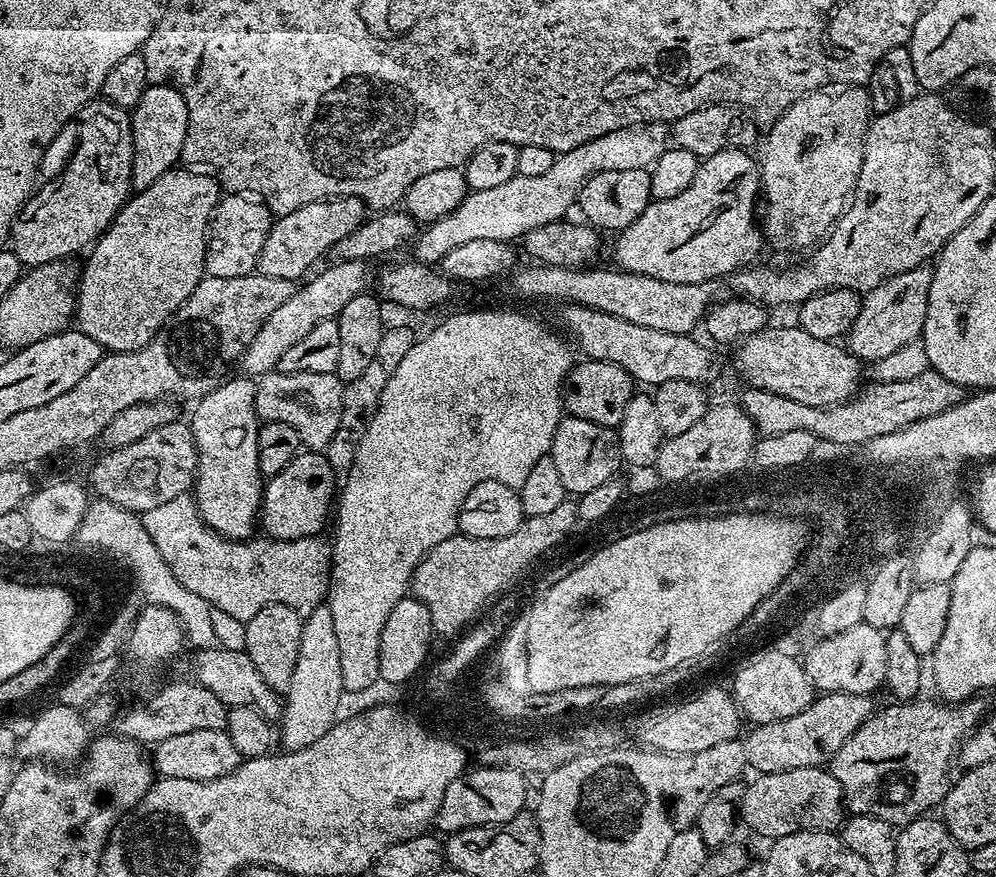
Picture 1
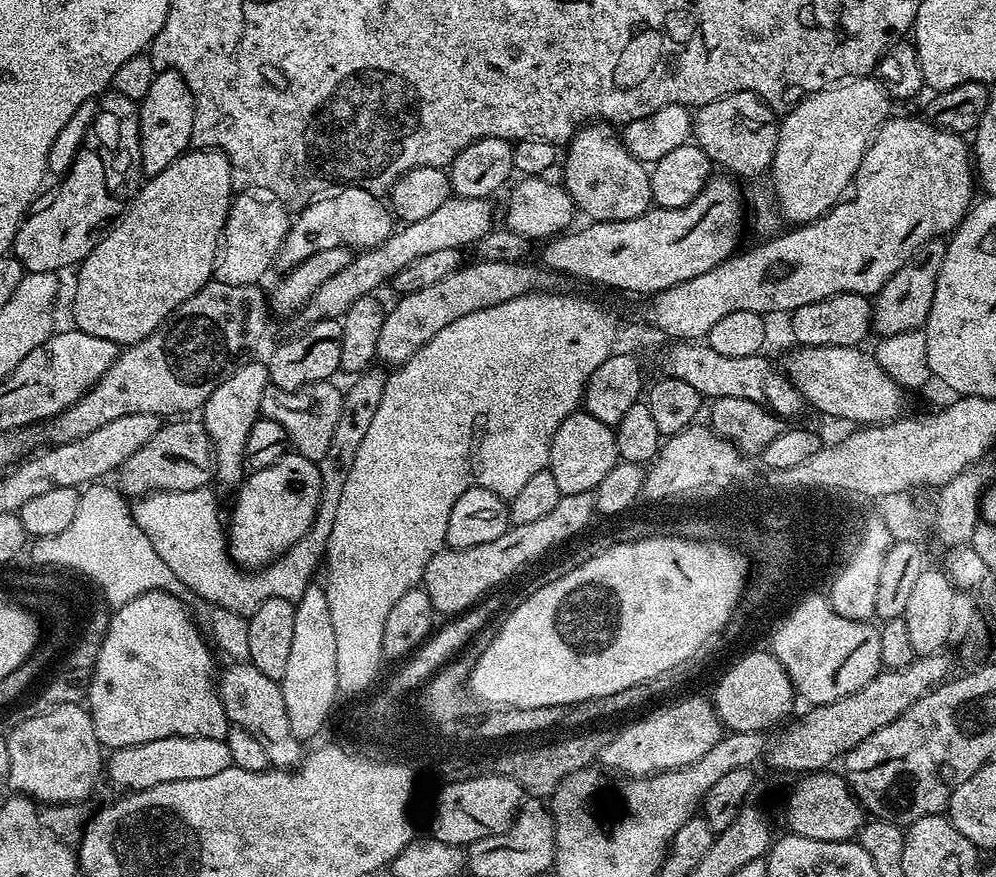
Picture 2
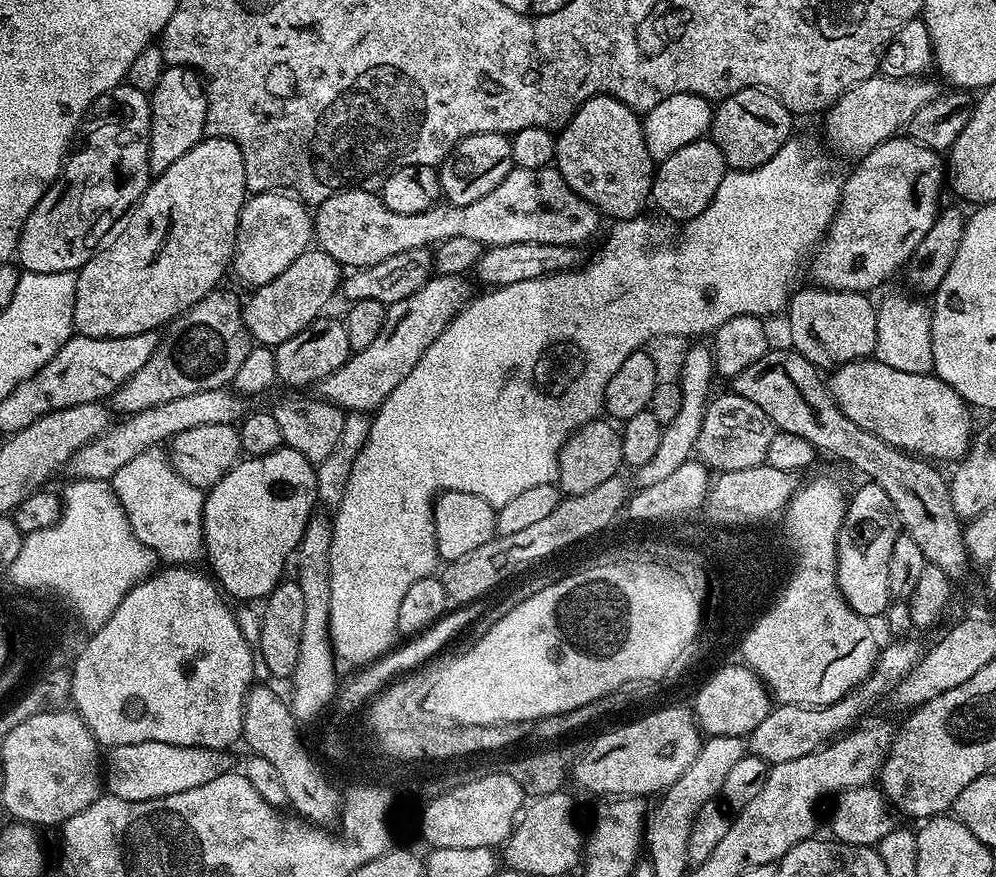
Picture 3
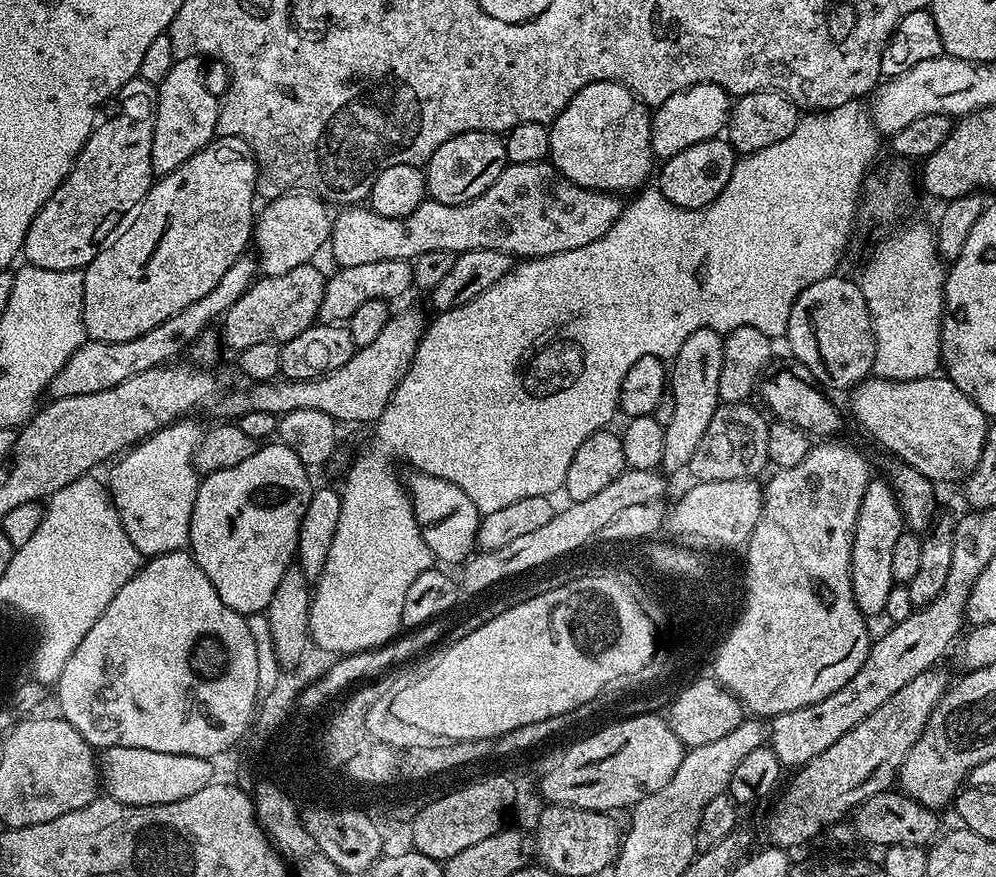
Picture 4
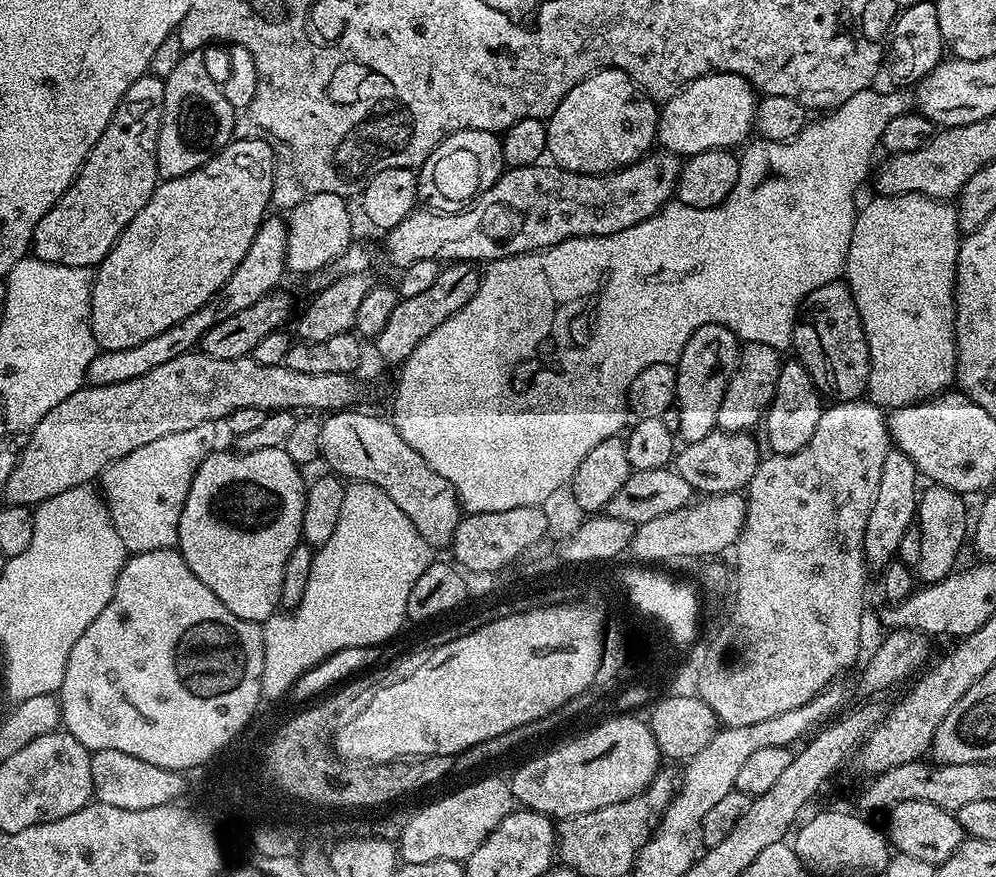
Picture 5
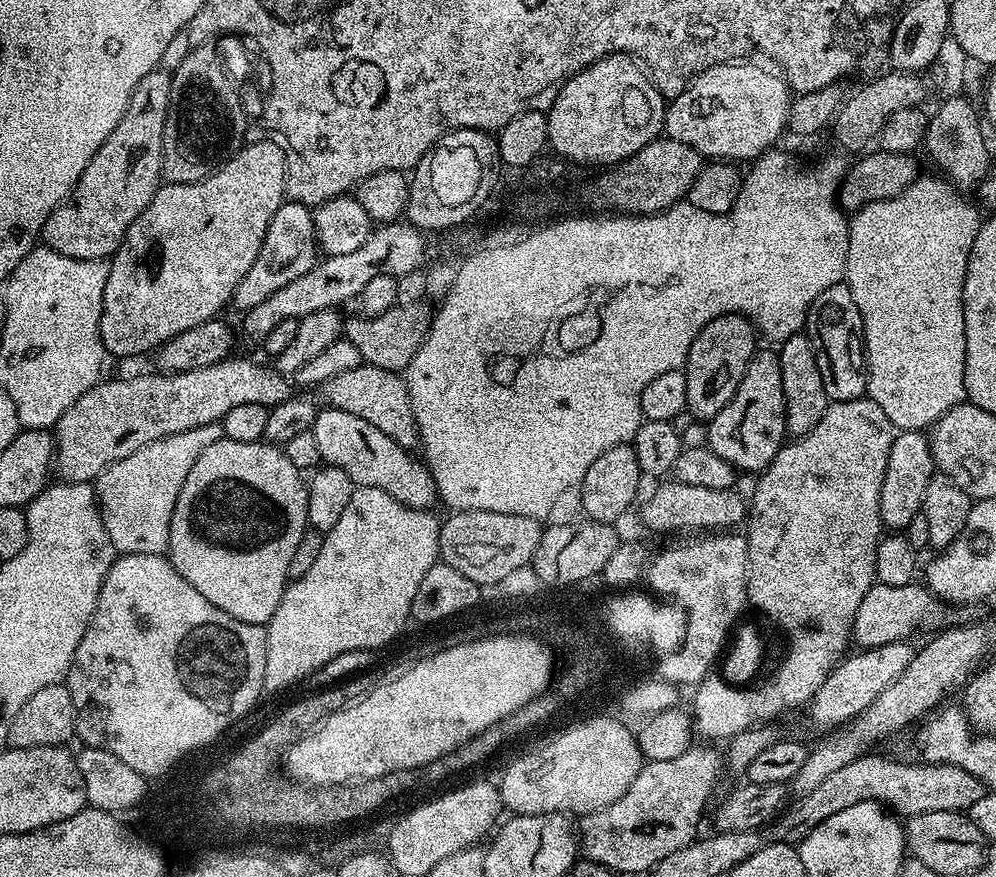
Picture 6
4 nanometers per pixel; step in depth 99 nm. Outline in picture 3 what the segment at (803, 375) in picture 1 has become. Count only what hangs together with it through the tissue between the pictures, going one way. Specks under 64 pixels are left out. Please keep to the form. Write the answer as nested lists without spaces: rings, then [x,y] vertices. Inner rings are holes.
[[[875,358],[842,364],[831,376],[830,391],[842,414],[890,446],[903,448],[929,462],[959,462],[971,448],[973,413],[964,399],[939,376],[926,372],[906,374],[906,370],[894,370],[894,366],[886,366]]]

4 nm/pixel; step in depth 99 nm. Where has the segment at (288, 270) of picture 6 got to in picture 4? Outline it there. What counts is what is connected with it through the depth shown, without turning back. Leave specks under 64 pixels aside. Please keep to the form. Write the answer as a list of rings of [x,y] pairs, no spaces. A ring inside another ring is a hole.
[[[242,255],[234,262],[234,266],[230,266],[230,270],[226,270],[226,274],[222,274],[218,286],[214,286],[214,290],[210,290],[206,298],[198,298],[198,302],[190,302],[186,310],[182,310],[174,318],[166,318],[166,322],[154,326],[154,330],[138,338],[130,338],[130,342],[88,340],[81,348],[74,350],[66,366],[62,366],[58,374],[54,374],[46,389],[47,395],[52,400],[61,400],[74,398],[78,394],[98,394],[102,390],[110,390],[126,382],[126,378],[134,378],[146,370],[175,361],[179,357],[176,355],[183,348],[185,351],[192,341],[211,325],[208,324],[211,320],[219,321],[224,313],[230,310],[230,306],[234,306],[234,302],[238,302],[238,298],[246,294],[246,290],[254,283],[257,276],[257,261],[251,255]]]

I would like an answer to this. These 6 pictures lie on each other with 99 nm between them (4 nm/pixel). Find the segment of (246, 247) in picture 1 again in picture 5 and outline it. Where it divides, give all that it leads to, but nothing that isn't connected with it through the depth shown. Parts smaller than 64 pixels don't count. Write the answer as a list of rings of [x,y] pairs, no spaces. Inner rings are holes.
[[[314,194],[304,198],[304,201],[292,213],[287,213],[286,258],[288,263],[286,268],[289,273],[304,272],[303,274],[311,274],[318,272],[321,268],[335,262],[348,249],[348,245],[354,240],[354,236],[352,236],[352,212],[348,209],[348,204],[349,201],[338,194]]]

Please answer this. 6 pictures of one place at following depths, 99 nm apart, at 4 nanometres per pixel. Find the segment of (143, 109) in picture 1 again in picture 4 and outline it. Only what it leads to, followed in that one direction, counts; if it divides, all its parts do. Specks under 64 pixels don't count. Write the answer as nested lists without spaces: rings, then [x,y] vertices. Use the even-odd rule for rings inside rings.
[[[182,56],[170,66],[170,74],[158,85],[156,93],[156,121],[150,150],[153,177],[159,178],[178,170],[186,158],[198,154],[217,135],[216,123],[220,113],[218,96],[208,89],[199,56]]]

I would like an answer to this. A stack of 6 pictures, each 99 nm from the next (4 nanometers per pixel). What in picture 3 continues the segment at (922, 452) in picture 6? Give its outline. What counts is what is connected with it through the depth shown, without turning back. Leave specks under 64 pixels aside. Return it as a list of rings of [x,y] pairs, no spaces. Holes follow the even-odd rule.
[[[871,482],[851,493],[844,510],[844,524],[836,540],[836,577],[846,602],[859,616],[883,617],[894,597],[890,588],[890,560],[894,540],[902,532],[900,520],[894,510],[894,502],[882,490],[882,486]]]

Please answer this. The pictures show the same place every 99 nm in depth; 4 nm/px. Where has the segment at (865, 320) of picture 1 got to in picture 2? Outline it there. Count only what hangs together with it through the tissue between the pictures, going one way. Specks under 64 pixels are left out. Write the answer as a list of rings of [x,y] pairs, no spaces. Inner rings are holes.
[[[943,239],[928,241],[922,249],[924,260],[917,259],[915,262],[903,264],[882,285],[879,292],[875,293],[872,328],[875,335],[877,332],[877,337],[883,338],[899,332],[915,332],[923,329],[930,314],[930,306],[934,302],[934,286],[938,282],[938,270],[942,266],[942,258],[947,249],[947,243]]]

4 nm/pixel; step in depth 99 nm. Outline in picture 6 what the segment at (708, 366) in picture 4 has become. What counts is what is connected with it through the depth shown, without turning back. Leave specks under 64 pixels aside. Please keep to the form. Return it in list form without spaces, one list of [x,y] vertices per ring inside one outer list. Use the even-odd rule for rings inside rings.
[[[739,314],[719,316],[702,326],[682,369],[686,378],[687,411],[697,421],[714,419],[718,410],[734,398],[734,390],[738,390],[738,382],[742,382],[742,374],[746,374],[746,366],[750,366],[750,358],[758,351],[756,340],[756,327],[748,317]]]

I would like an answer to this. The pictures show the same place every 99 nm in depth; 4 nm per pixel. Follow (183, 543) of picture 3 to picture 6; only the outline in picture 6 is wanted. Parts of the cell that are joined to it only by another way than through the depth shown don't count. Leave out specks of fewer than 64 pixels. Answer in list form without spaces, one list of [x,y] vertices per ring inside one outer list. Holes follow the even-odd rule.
[[[206,424],[182,434],[170,434],[150,442],[134,454],[108,465],[94,481],[100,517],[106,526],[106,534],[117,553],[165,555],[170,538],[170,518],[174,514],[174,502],[182,490],[190,466],[198,462],[198,454],[214,442],[222,439],[220,424]]]

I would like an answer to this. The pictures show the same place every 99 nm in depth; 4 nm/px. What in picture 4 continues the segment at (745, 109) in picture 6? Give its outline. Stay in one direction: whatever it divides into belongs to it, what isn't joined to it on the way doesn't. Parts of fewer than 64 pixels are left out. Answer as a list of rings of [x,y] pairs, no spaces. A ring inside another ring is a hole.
[[[696,84],[678,94],[670,94],[670,98],[651,113],[653,157],[665,161],[686,150],[686,146],[694,146],[694,142],[717,139],[725,131],[729,111],[730,97],[717,84]]]

